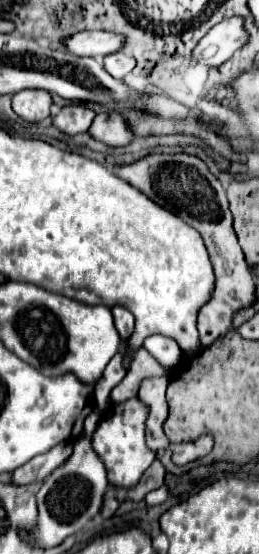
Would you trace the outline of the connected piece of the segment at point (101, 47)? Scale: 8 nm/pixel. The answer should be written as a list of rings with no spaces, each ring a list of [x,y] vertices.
[[[83,30],[63,38],[65,52],[75,56],[107,56],[125,46],[125,36],[105,30]]]

